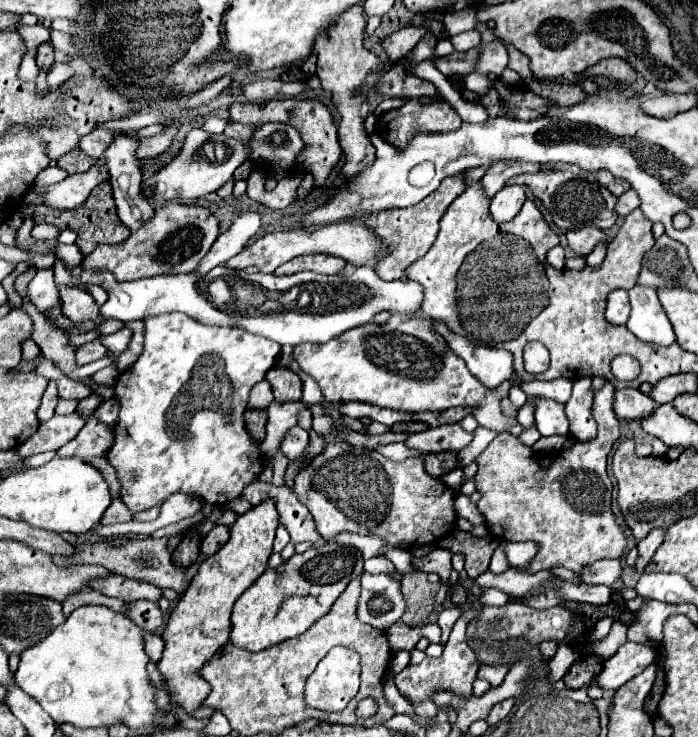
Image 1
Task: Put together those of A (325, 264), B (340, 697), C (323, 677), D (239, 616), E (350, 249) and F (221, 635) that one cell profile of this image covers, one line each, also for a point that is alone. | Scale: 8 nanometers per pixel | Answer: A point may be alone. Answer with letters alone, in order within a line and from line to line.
A
B C
D
E
F

